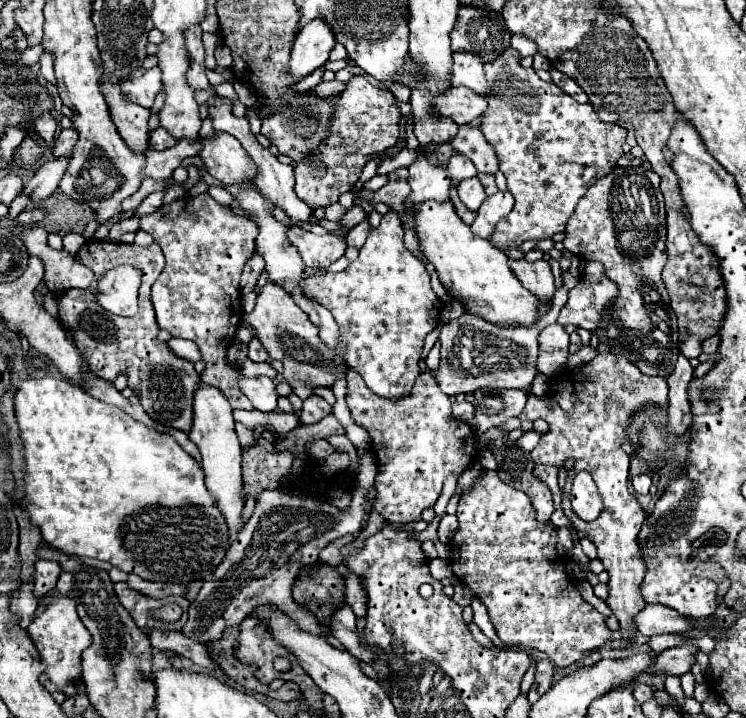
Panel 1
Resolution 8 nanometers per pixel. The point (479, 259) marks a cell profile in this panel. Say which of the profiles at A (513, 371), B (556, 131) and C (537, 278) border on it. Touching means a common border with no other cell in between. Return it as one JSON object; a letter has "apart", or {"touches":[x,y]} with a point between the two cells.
{"A":{"touches":[499,325]},"B":{"touches":[494,245]},"C":{"touches":[521,283]}}

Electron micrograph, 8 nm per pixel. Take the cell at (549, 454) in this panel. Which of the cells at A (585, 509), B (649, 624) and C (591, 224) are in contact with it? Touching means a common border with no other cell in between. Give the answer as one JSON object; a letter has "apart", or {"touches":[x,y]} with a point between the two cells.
{"A":{"touches":[598,493]},"B":{"touches":[634,615]},"C":{"touches":[636,366]}}

